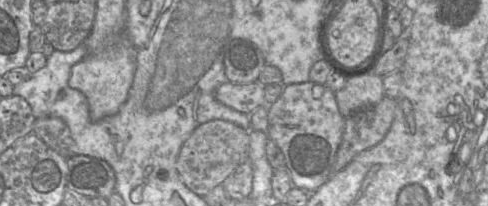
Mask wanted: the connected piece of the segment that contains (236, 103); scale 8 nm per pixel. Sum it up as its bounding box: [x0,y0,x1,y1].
[214,81,267,115]

